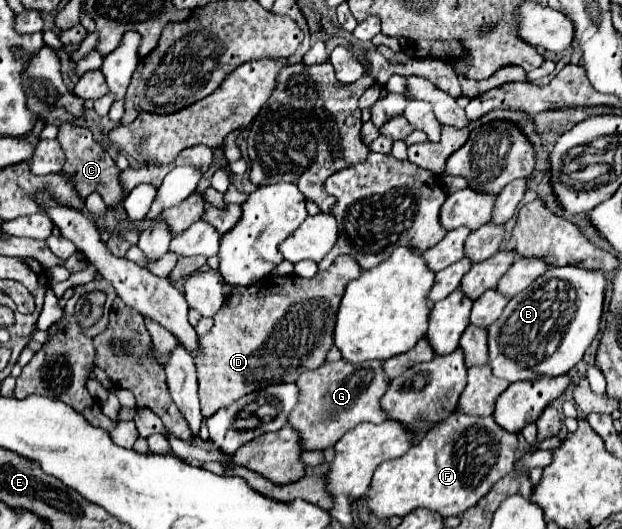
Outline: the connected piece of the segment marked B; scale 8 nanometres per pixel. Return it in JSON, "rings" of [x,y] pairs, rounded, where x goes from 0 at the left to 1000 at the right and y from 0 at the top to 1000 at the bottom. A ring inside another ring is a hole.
{"rings":[[[905,503],[905,507],[883,507],[873,522],[867,522],[847,548],[834,552],[828,563],[822,563],[809,586],[809,594],[783,620],[783,654],[786,654],[786,692],[793,699],[793,707],[799,715],[812,715],[815,722],[831,722],[831,718],[860,718],[860,715],[892,715],[902,707],[912,707],[941,669],[941,662],[947,658],[947,650],[957,643],[960,628],[963,628],[963,609],[969,597],[969,567],[973,567],[973,518],[963,510],[941,510],[941,507],[928,507],[928,503]]]}

